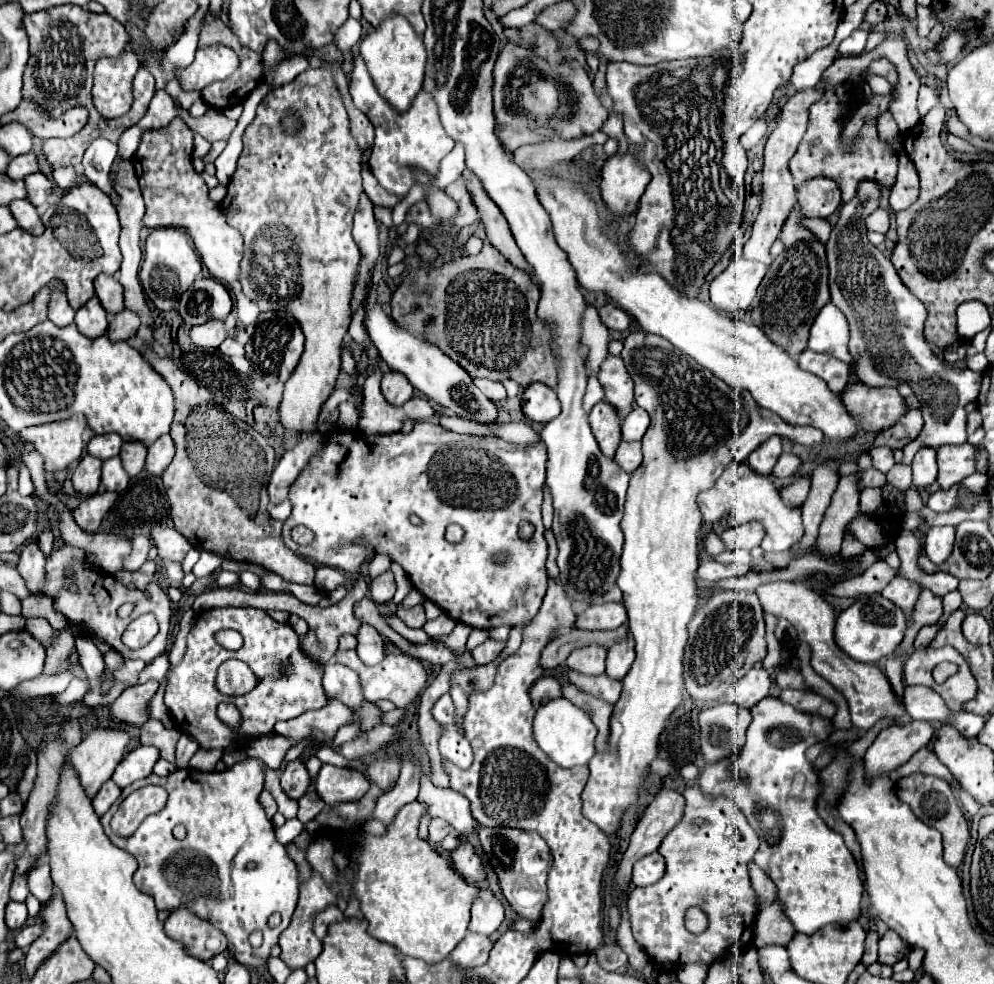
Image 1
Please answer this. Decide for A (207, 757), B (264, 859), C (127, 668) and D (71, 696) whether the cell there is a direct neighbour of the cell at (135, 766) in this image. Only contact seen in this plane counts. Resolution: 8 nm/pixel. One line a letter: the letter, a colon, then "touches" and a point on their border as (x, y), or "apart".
A: apart
B: touches (136, 781)
C: apart
D: apart

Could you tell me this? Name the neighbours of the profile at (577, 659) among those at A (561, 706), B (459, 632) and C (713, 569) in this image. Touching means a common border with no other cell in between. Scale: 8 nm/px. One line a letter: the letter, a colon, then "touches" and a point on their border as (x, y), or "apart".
A: apart
B: apart
C: apart

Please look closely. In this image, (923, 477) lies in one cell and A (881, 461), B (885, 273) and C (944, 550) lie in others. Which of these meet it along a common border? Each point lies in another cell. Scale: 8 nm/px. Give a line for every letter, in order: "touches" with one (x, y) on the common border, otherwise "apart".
A: apart
B: touches (919, 449)
C: apart

